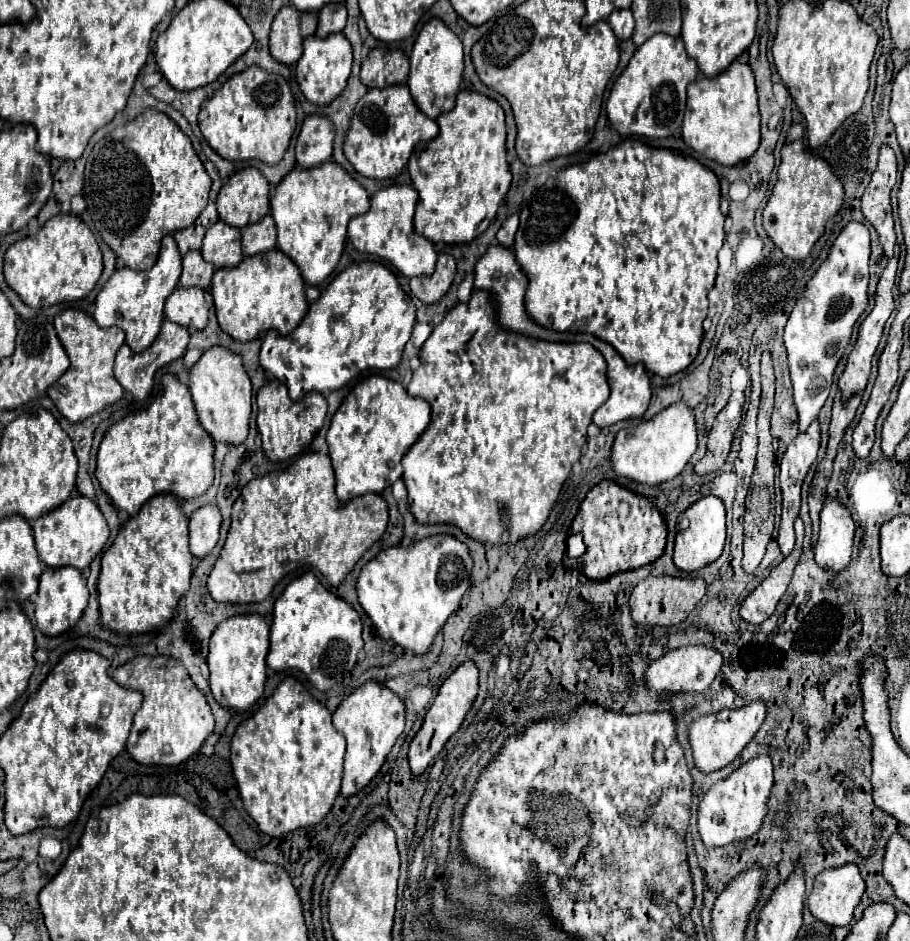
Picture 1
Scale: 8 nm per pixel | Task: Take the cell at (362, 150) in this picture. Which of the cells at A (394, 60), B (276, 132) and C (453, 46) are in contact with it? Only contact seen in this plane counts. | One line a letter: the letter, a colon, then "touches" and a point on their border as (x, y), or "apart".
A: touches (387, 85)
B: apart
C: touches (417, 105)

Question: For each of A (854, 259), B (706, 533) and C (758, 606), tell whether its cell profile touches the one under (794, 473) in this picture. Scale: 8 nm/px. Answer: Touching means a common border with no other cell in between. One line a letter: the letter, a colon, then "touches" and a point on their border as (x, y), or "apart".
A: touches (809, 425)
B: apart
C: touches (794, 536)

